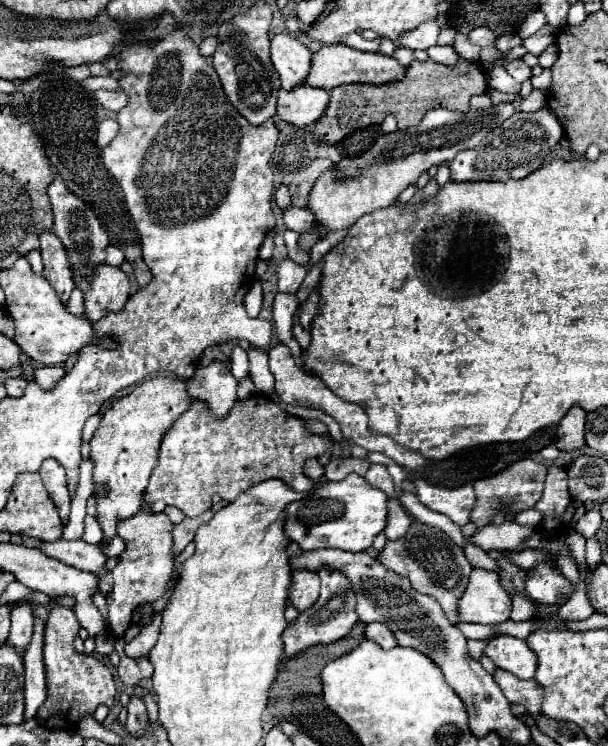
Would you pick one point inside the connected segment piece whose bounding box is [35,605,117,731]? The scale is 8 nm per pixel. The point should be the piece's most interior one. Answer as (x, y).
(77, 684)

